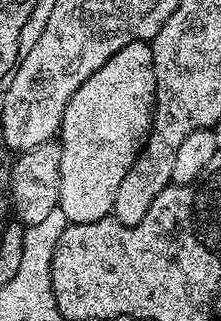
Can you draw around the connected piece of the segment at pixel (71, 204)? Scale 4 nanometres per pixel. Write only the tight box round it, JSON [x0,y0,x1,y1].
[59,41,157,224]

